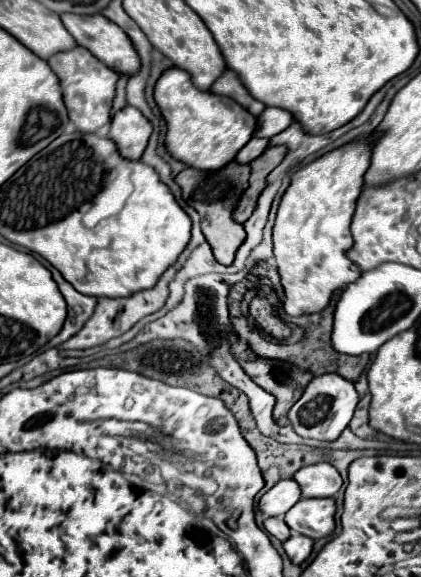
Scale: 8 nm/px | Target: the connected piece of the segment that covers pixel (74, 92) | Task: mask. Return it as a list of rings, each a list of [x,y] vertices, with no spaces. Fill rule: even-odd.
[[[81,45],[49,57],[47,63],[59,79],[63,103],[67,107],[69,117],[68,123],[63,128],[65,131],[61,135],[71,135],[75,131],[93,133],[95,129],[107,125],[111,119],[111,99],[115,95],[117,73],[113,73],[105,63],[101,63],[95,55],[91,55]]]

